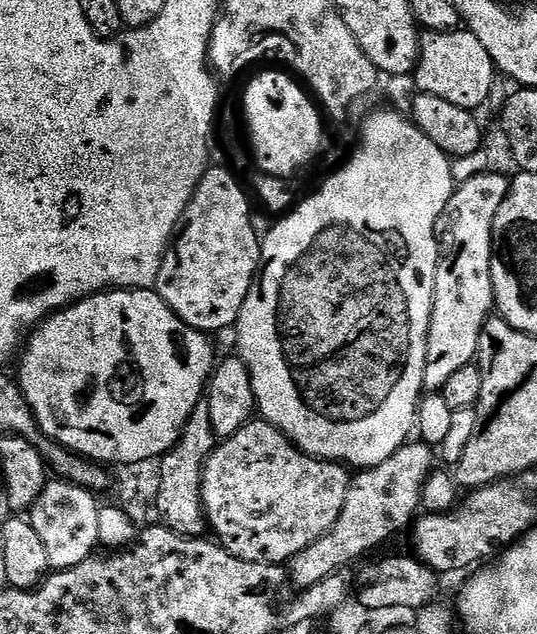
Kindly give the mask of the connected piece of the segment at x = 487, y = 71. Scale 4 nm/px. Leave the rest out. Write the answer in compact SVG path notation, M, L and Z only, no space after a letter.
M455 27L426 31L421 34L418 61L412 72L412 79L418 84L417 88L421 92L440 95L450 103L456 103L460 107L474 111L477 110L477 105L482 105L489 99L490 92L494 89L494 73L496 74L496 66L492 55L488 55L484 43L480 43L480 39L476 39L476 35L469 29Z

